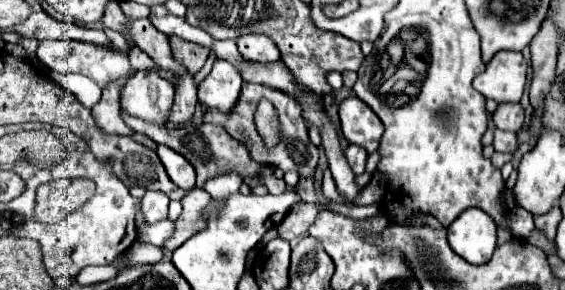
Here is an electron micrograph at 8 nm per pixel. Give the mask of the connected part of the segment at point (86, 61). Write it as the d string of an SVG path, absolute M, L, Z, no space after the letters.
M41 40L36 51L36 57L52 71L56 73L80 73L96 81L100 87L108 85L108 81L122 79L130 73L130 61L124 51L118 47L98 47L92 43L82 43L82 41Z

